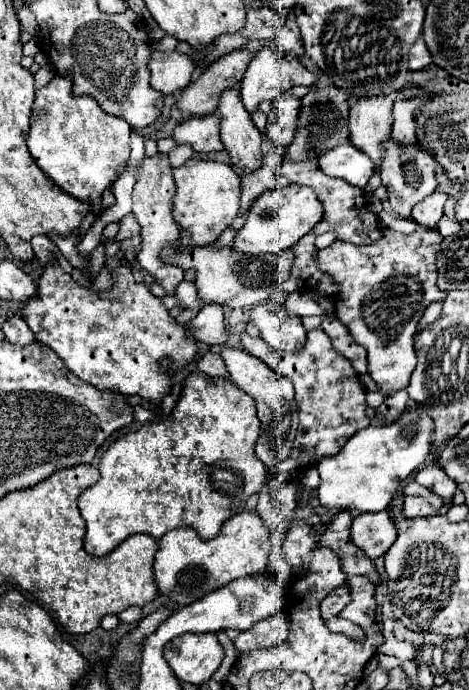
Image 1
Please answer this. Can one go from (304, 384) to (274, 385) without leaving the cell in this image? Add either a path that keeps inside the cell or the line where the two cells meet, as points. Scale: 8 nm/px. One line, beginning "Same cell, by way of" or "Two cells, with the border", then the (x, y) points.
Two cells, with the border (243, 348), (250, 355), (258, 357), (268, 367), (271, 367), (293, 383), (299, 413), (299, 429), (294, 439)

